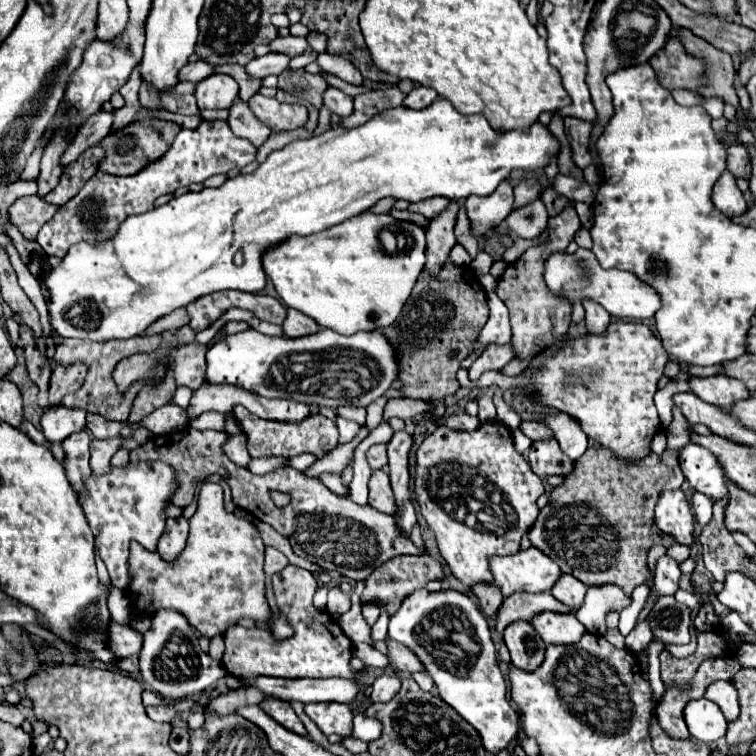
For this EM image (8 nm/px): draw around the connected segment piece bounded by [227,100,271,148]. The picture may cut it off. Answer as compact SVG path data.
M235 100L235 104L229 108L227 124L231 126L233 134L251 140L251 144L255 144L257 148L259 148L259 146L267 140L267 136L271 134L271 130L253 116L253 112L251 112L249 106L247 106L247 102L243 102L243 100Z

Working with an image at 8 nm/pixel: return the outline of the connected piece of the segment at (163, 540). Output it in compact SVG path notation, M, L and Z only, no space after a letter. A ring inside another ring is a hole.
M183 516L167 518L163 536L159 538L159 544L157 544L159 554L165 560L173 560L185 548L187 534L189 534L189 524L187 524L187 520Z

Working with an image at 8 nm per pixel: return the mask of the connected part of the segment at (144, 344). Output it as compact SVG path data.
M153 334L153 336L137 336L137 338L129 338L129 340L105 340L105 342L95 342L95 340L75 340L75 338L67 338L63 340L57 348L55 348L55 356L53 360L57 364L73 364L73 362L83 362L87 364L87 376L83 386L75 392L75 394L67 394L63 398L63 406L67 408L81 408L85 412L93 412L93 414L101 414L107 420L117 420L117 422L127 422L129 412L133 408L135 396L139 394L139 390L147 384L145 380L137 380L129 386L127 392L119 392L115 380L113 380L113 370L117 366L117 362L121 358L133 356L137 352L147 352L153 354L161 344L161 334Z

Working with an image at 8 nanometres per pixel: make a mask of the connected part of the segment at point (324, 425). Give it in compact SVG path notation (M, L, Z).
M235 406L233 414L241 422L243 432L247 434L247 448L249 448L249 454L253 458L259 458L259 456L285 456L285 458L293 458L293 456L303 454L303 452L313 452L317 456L323 456L323 454L327 454L329 450L335 448L337 438L339 438L339 430L337 430L335 422L331 422L323 414L311 414L311 416L307 416L301 422L263 420L263 418L251 414L243 406Z

